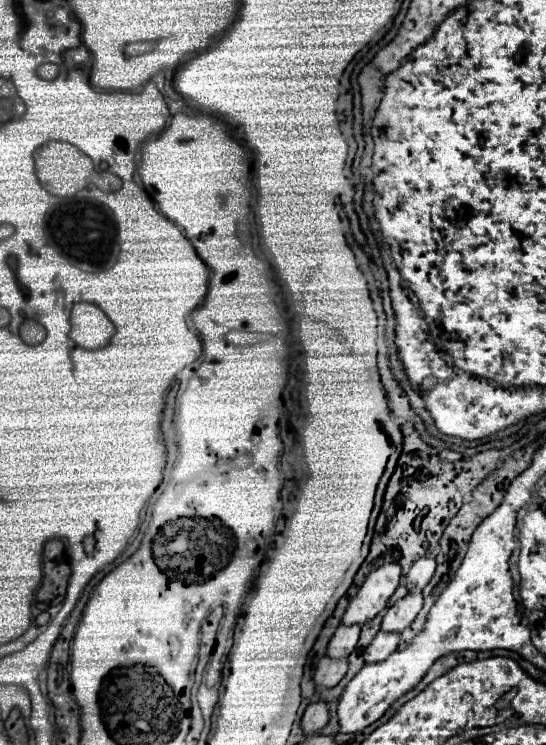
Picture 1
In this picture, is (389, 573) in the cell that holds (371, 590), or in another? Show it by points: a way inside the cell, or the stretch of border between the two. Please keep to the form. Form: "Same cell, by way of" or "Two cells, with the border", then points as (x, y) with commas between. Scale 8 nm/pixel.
Same cell, by way of (382, 578)

